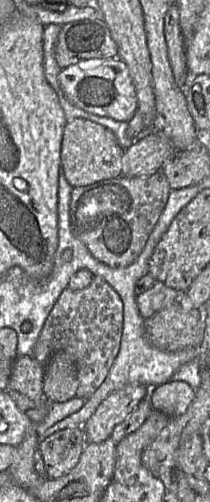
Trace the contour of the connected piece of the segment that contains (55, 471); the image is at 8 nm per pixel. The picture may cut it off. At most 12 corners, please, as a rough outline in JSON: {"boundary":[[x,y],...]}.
{"boundary":[[83,426],[46,437],[46,477],[57,479],[78,463],[87,445]]}

